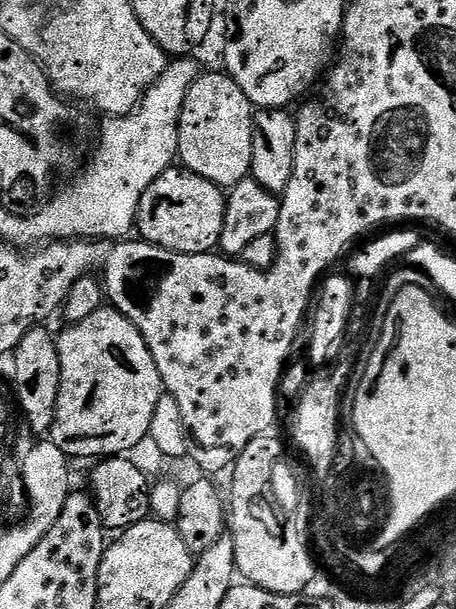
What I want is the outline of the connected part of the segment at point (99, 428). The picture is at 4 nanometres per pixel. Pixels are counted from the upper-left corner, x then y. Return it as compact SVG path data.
M111 305L100 307L98 313L90 313L90 317L86 317L86 321L78 321L71 324L68 330L72 331L64 331L56 339L56 348L60 358L60 388L58 389L58 401L56 402L56 416L52 422L50 432L51 442L56 443L58 449L62 449L62 453L69 457L77 455L80 459L92 459L91 461L99 460L101 457L124 457L130 449L134 448L138 441L149 435L154 411L158 407L161 395L165 394L164 382L158 373L158 365L154 365L154 357L150 353L145 339L138 333L137 327Z

